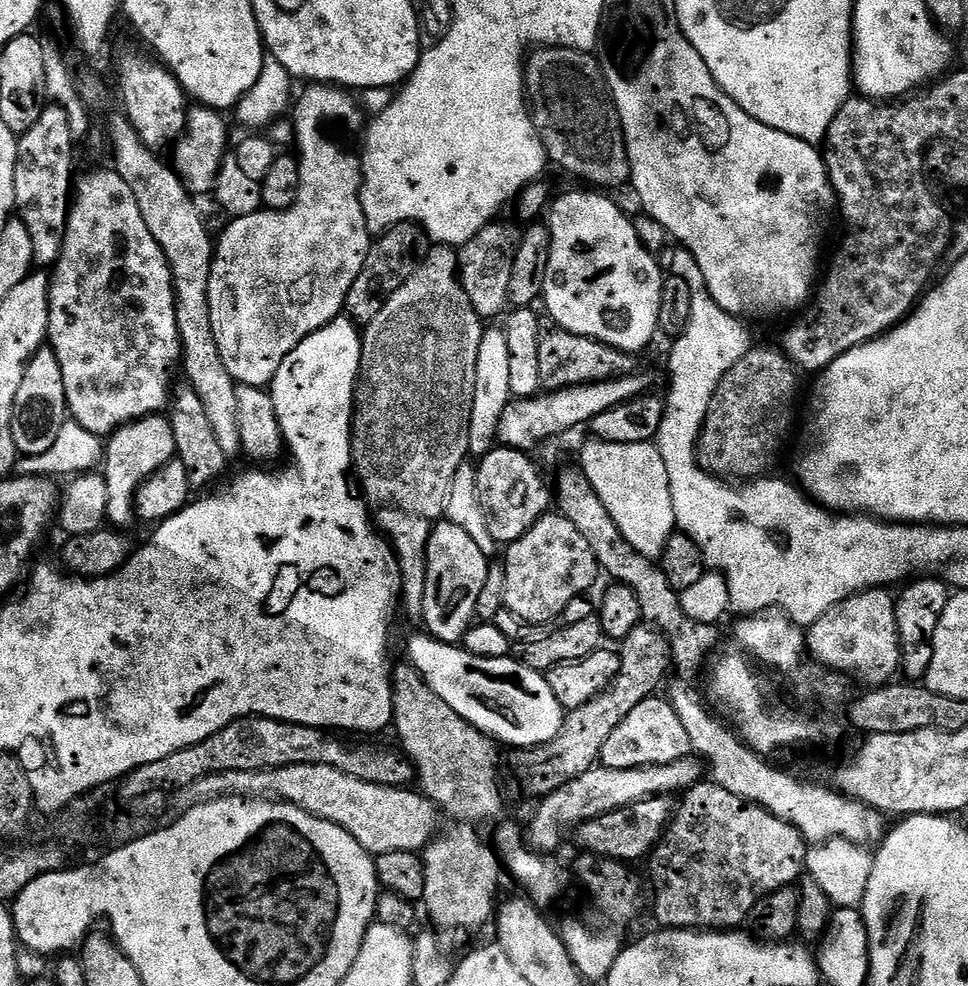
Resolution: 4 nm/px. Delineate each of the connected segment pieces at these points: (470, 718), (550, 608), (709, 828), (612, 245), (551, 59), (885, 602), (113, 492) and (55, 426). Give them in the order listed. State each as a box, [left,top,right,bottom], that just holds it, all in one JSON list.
[[408,634,566,750],[502,514,598,625],[650,782,809,930],[542,190,665,354],[524,47,632,190],[806,587,901,686],[102,414,177,530],[12,346,68,456]]

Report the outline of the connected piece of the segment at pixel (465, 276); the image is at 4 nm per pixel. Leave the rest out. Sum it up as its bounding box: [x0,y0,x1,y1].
[459,224,521,318]

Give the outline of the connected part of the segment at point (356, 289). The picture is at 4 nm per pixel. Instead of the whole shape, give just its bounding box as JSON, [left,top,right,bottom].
[346,222,430,326]

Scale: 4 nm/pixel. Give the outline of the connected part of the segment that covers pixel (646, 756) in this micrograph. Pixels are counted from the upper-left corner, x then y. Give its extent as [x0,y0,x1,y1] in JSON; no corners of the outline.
[600,698,691,768]

